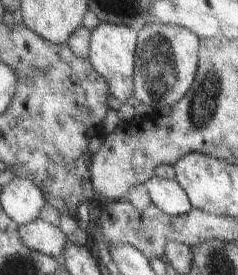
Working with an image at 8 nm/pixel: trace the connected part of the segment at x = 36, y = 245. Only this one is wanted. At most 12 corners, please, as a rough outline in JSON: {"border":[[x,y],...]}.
{"border":[[38,219],[20,226],[23,243],[60,258],[69,243],[59,226]]}

